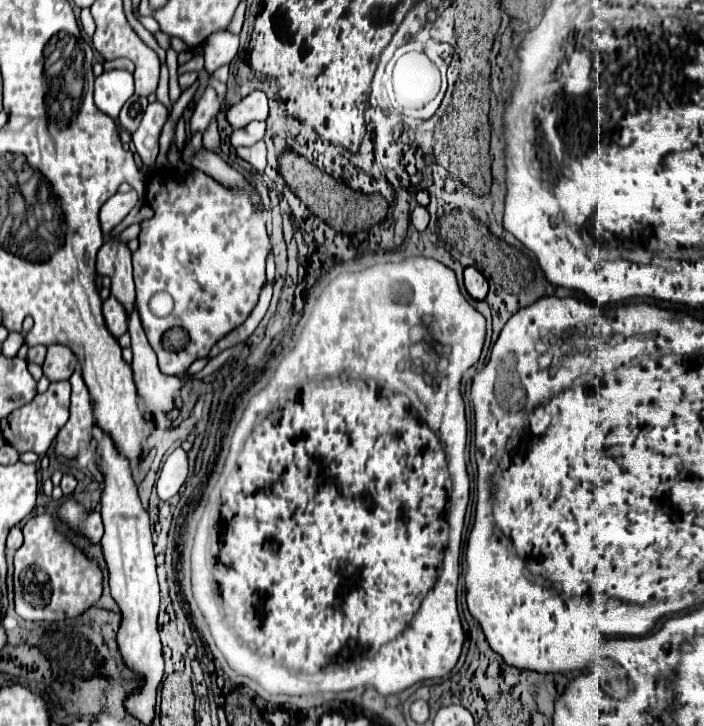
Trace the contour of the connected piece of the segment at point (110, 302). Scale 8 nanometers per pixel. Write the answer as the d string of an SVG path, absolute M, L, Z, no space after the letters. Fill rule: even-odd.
M107 297L103 301L103 317L105 317L107 329L115 337L121 337L127 331L127 311L123 311L123 305L119 305L115 297Z

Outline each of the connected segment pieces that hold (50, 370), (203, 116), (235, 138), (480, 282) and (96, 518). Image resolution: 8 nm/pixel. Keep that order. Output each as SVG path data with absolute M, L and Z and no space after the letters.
M49 345L47 359L43 363L43 373L49 377L49 381L63 381L69 379L73 369L77 365L75 353L67 345Z
M207 87L205 95L199 99L199 103L195 105L195 111L193 111L193 117L191 117L191 133L205 133L209 123L217 117L221 109L221 103L217 99L217 93L213 87Z
M253 121L247 127L233 131L231 135L233 147L251 147L263 139L265 139L265 123L259 123L259 121Z
M465 267L465 289L473 299L483 301L487 297L489 285L487 279L475 267Z
M65 499L57 517L61 521L65 521L73 531L83 533L85 537L91 539L91 543L97 543L103 535L103 521L101 515L95 511L85 511L79 503L75 503L73 499Z

